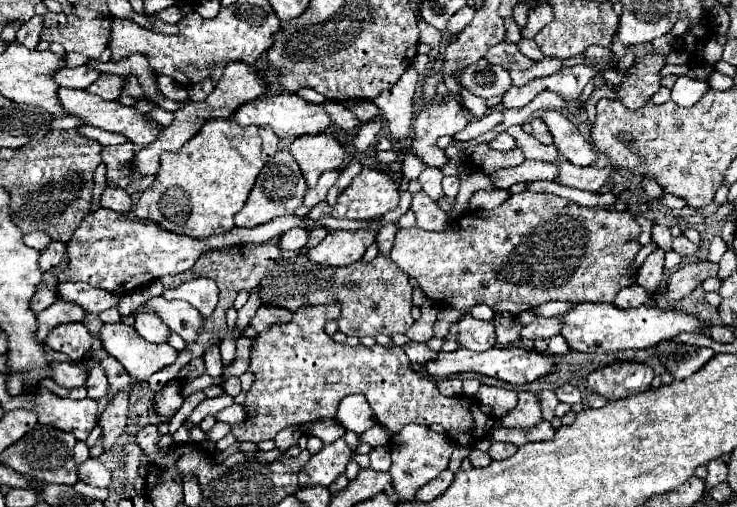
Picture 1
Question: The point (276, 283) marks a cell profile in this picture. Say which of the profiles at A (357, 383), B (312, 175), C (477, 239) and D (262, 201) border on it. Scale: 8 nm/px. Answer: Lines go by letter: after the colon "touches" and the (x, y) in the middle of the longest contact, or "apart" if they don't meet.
A: touches (320, 305)
B: apart
C: touches (397, 266)
D: apart

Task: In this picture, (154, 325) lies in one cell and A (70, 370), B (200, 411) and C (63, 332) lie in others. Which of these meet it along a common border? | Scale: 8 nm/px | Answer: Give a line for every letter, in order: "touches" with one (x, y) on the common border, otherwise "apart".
A: apart
B: apart
C: apart

